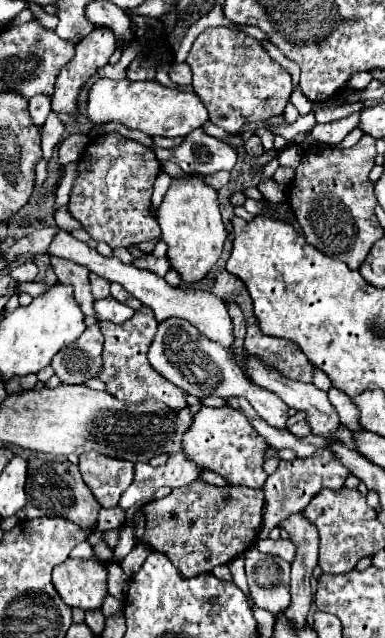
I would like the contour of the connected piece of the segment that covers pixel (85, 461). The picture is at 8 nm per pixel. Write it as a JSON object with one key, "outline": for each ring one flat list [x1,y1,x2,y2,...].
{"outline":[[84,454,80,456,78,466,84,482,90,486,102,508,118,506,122,492,130,486,130,478,134,476,132,462,106,458,102,454]]}

